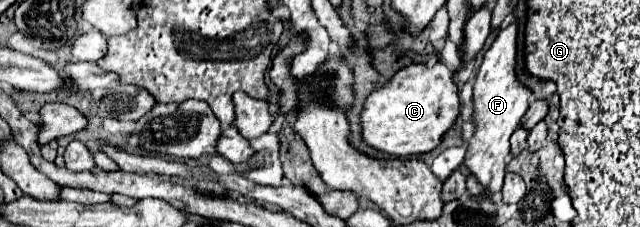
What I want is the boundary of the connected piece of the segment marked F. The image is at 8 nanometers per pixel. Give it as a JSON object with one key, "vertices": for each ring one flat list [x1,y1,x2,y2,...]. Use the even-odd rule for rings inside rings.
{"vertices":[[516,23,508,25,508,29,500,31,492,47,486,51,480,71,474,81,474,95,472,95,472,123,474,133,466,145,464,165,482,185,484,193,494,195,502,189,506,161,510,159,510,135,518,129,522,115,530,105,530,89,518,83,516,73]]}

